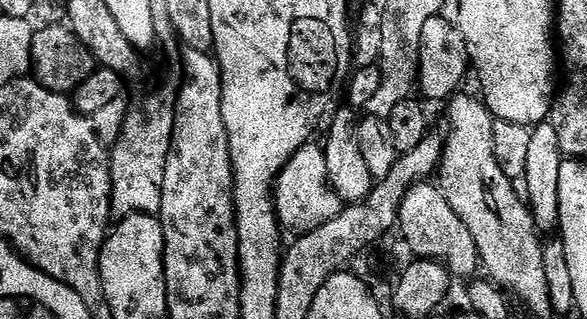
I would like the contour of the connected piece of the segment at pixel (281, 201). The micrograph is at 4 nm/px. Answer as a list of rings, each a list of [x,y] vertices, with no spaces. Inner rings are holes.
[[[319,144],[305,145],[284,165],[276,179],[274,200],[281,226],[287,230],[294,229],[297,234],[317,230],[323,223],[328,223],[339,215],[344,202],[332,191],[326,171],[326,157]]]

